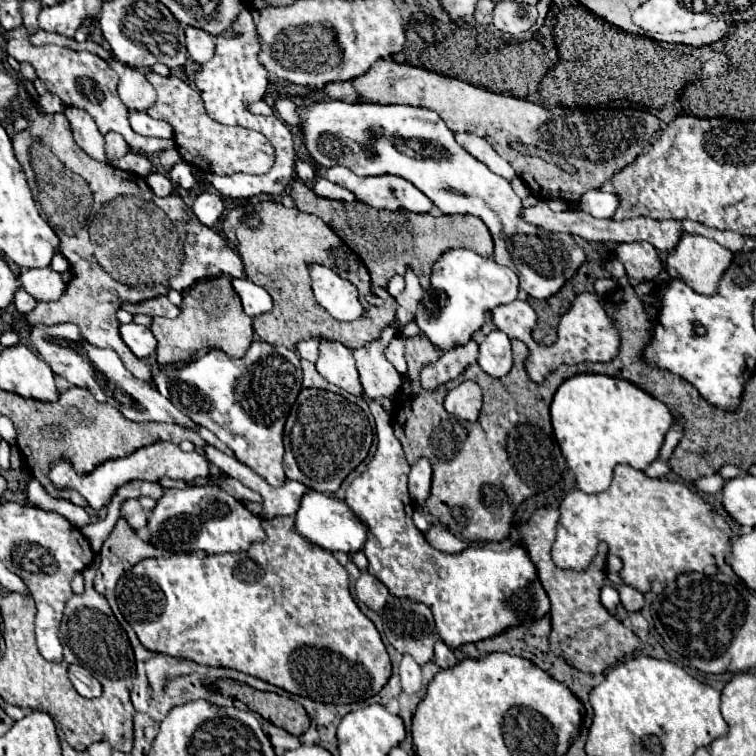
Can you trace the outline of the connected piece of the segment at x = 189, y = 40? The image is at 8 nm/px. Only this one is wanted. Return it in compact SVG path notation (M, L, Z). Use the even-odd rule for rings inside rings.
M186 27L186 49L196 65L204 65L214 57L214 37L202 29Z

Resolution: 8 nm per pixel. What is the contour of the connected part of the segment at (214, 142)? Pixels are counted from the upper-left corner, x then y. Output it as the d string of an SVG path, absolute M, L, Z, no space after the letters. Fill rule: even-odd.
M148 73L146 77L158 93L158 101L146 113L154 119L164 119L172 125L176 149L180 151L186 163L196 165L204 173L214 173L214 175L232 175L236 171L260 175L270 171L270 167L274 165L274 147L270 145L270 141L266 141L262 133L244 127L228 127L216 123L214 119L208 117L198 89L190 87L188 83L184 83L174 75L162 77L156 73Z

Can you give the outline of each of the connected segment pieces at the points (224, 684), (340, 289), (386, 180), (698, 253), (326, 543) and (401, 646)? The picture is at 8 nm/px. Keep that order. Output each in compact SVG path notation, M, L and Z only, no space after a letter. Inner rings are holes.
M218 679L218 685L214 685L214 689L218 689L218 693L230 693L230 697L238 697L242 703L248 705L250 711L262 715L266 721L282 727L296 737L306 733L310 727L310 717L306 709L288 695L262 693L234 679Z
M310 263L312 291L320 307L328 311L338 321L354 321L366 313L358 299L358 289L348 281L338 277L332 269Z
M330 167L328 173L326 173L326 179L334 181L336 185L342 185L344 189L352 191L362 203L366 203L370 207L376 207L376 209L392 209L392 211L396 211L396 209L408 209L412 213L428 213L428 211L434 209L434 203L420 189L416 189L412 183L408 183L406 179L396 177L396 175L358 177L358 175L354 175L346 167Z
M682 235L678 245L674 247L674 253L670 253L666 259L666 273L670 277L672 277L672 273L676 273L676 277L680 277L696 293L714 295L718 281L720 281L722 273L726 271L726 267L730 265L730 261L732 261L732 251L722 247L714 239L702 237L702 235Z
M308 491L304 495L302 505L296 513L296 531L308 541L320 545L322 549L344 551L348 555L358 553L366 543L366 525L362 525L352 509L344 501L338 501L332 495L324 495L318 491Z
M388 597L388 603L384 605L382 613L382 623L384 623L384 635L386 639L394 645L394 649L398 653L406 653L406 655L412 655L414 661L418 665L424 665L428 661L432 661L432 655L434 655L434 643L440 639L438 633L436 633L436 625L434 625L434 617L432 617L432 611L422 605L422 603L416 603L412 599L398 599L398 597Z

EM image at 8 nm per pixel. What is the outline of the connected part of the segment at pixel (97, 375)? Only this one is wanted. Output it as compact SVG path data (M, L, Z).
M58 323L58 325L34 325L26 335L30 347L36 351L40 359L44 359L50 369L64 377L70 385L88 389L96 401L106 401L116 407L130 421L164 421L176 423L184 429L196 431L196 423L192 423L182 411L178 411L166 397L158 393L156 387L136 379L120 361L120 357L112 349L92 347L78 331L74 323Z

